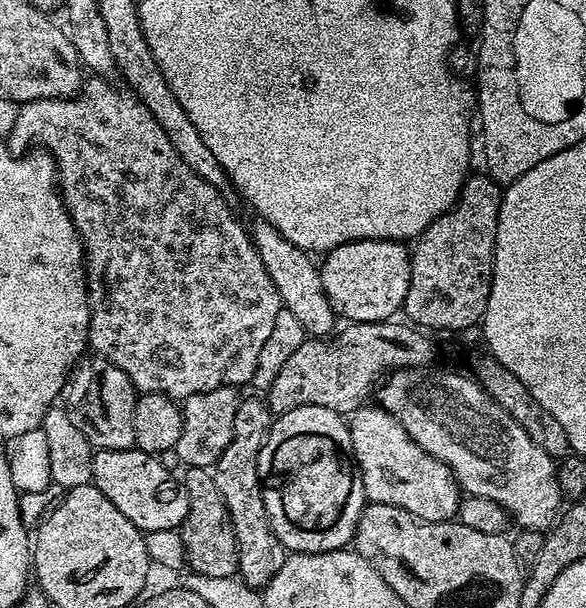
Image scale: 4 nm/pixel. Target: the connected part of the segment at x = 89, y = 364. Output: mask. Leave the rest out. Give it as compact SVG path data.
M86 355L67 375L60 394L60 405L95 450L128 449L134 445L132 418L136 416L138 399L134 384L124 371L120 371L120 367L108 363L108 359L103 357Z

